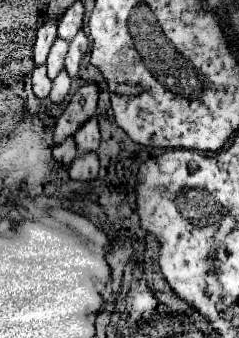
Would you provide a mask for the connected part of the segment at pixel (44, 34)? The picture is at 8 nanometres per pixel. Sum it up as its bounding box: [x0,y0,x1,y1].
[34,18,56,64]

